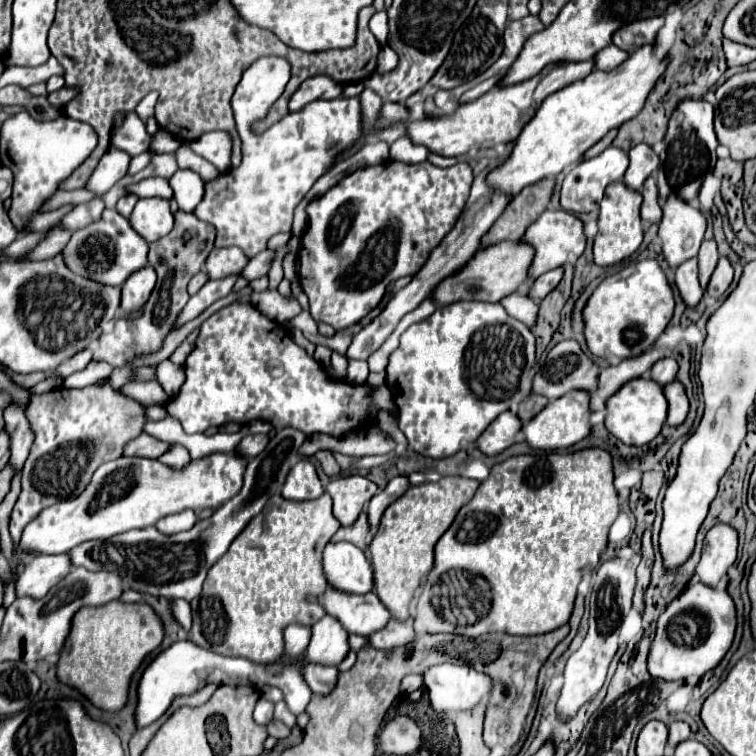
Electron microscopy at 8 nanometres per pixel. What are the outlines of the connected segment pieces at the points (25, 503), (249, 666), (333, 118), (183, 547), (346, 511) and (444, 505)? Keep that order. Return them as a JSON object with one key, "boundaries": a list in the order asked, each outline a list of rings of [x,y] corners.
{"boundaries":[[[[108,381],[96,383],[84,389],[52,389],[42,395],[34,395],[26,409],[30,425],[34,427],[34,443],[24,463],[22,493],[14,505],[10,517],[10,535],[14,539],[14,559],[18,539],[24,527],[48,505],[76,499],[90,483],[94,471],[112,459],[124,455],[128,441],[144,433],[146,413],[144,405],[120,389],[114,389]]],[[[178,641],[166,651],[162,651],[144,671],[140,685],[138,685],[138,709],[136,709],[136,723],[138,727],[146,727],[154,723],[178,695],[192,695],[206,687],[208,683],[216,685],[230,685],[230,687],[264,687],[272,685],[282,689],[284,701],[294,715],[300,715],[308,703],[310,693],[306,693],[306,681],[302,675],[302,663],[270,663],[260,665],[248,659],[234,659],[224,655],[214,655],[204,647],[194,645],[192,641]]],[[[330,99],[330,101],[314,101],[306,105],[302,111],[290,111],[286,117],[282,117],[278,123],[268,127],[264,133],[256,135],[252,131],[252,125],[258,121],[252,113],[242,113],[234,105],[234,119],[236,127],[242,139],[242,165],[238,169],[230,169],[232,173],[218,175],[216,179],[206,183],[204,199],[194,209],[194,213],[212,223],[216,227],[216,245],[218,247],[240,247],[246,257],[254,257],[260,251],[266,249],[266,241],[276,233],[288,233],[292,227],[292,215],[294,207],[300,203],[300,199],[310,191],[310,187],[316,183],[318,177],[322,177],[330,165],[334,163],[336,155],[354,145],[362,137],[360,129],[360,99]]],[[[294,427],[276,431],[266,449],[248,461],[242,489],[212,517],[196,521],[192,529],[180,531],[176,535],[164,535],[154,525],[150,525],[146,529],[114,535],[112,539],[82,543],[70,551],[72,567],[80,565],[88,571],[116,571],[122,577],[122,583],[138,593],[160,595],[166,599],[194,599],[202,589],[208,569],[228,551],[230,543],[242,533],[242,529],[264,509],[266,501],[282,489],[288,471],[300,459],[296,449],[304,439],[306,435]]],[[[350,475],[350,477],[340,477],[332,479],[326,485],[326,491],[332,495],[334,501],[334,517],[342,525],[352,525],[364,505],[376,495],[378,487],[360,475]]],[[[458,475],[442,477],[436,483],[410,487],[384,511],[380,527],[370,543],[370,555],[374,565],[376,595],[396,621],[406,621],[410,617],[408,607],[412,595],[420,587],[422,579],[434,569],[434,547],[438,539],[452,525],[462,505],[476,493],[478,485],[478,481]]]]}

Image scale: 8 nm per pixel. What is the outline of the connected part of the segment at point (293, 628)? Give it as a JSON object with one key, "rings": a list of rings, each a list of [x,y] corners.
{"rings":[[[288,625],[284,629],[284,643],[286,643],[286,655],[302,655],[310,643],[312,627],[310,625]]]}

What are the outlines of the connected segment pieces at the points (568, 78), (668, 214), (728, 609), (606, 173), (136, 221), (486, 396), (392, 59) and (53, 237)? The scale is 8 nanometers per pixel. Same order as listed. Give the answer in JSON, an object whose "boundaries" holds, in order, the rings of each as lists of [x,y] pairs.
{"boundaries":[[[[582,61],[582,63],[550,63],[542,69],[542,75],[536,75],[534,79],[528,79],[526,83],[518,83],[514,87],[494,87],[482,97],[478,97],[472,103],[456,107],[456,111],[442,119],[424,117],[420,121],[408,123],[408,135],[420,145],[426,145],[432,153],[444,155],[444,157],[458,157],[468,153],[470,149],[488,149],[498,143],[510,143],[518,137],[518,131],[522,131],[524,123],[530,121],[530,115],[540,107],[540,103],[546,99],[546,95],[584,79],[594,71],[594,61]]],[[[666,199],[662,209],[664,217],[658,235],[662,239],[664,259],[674,271],[684,261],[698,255],[706,231],[706,219],[690,203],[678,203],[678,199]]],[[[696,577],[686,585],[686,591],[674,599],[658,617],[656,637],[648,655],[648,673],[654,679],[698,683],[704,673],[712,671],[728,653],[734,641],[736,609],[728,593],[706,587]]],[[[608,147],[606,151],[602,151],[598,157],[592,159],[582,159],[582,163],[578,163],[576,169],[572,169],[562,183],[562,191],[560,191],[560,205],[564,211],[574,213],[574,215],[582,215],[582,213],[592,213],[594,209],[598,209],[604,189],[610,183],[622,181],[624,173],[628,167],[628,153],[624,153],[618,147]]],[[[162,197],[140,199],[130,215],[130,225],[148,243],[168,235],[174,225],[168,199],[162,199]]],[[[458,301],[458,303],[450,303],[446,307],[438,307],[428,319],[408,327],[402,337],[400,337],[400,347],[390,355],[390,363],[388,363],[388,377],[386,377],[386,385],[394,395],[394,403],[398,407],[398,423],[400,423],[400,431],[406,435],[410,449],[414,449],[420,455],[426,457],[434,457],[434,459],[442,459],[442,457],[450,457],[460,449],[460,443],[474,443],[480,435],[482,429],[486,429],[486,425],[490,425],[502,411],[510,409],[512,403],[520,403],[526,395],[530,395],[530,379],[534,377],[534,335],[530,333],[528,325],[524,325],[518,319],[512,319],[504,307],[500,303],[484,303],[484,301]]],[[[384,45],[378,53],[378,67],[376,67],[376,73],[384,74],[388,71],[392,71],[394,67],[398,65],[398,55],[393,49],[390,49],[388,45]]],[[[55,224],[48,230],[48,235],[40,242],[40,245],[30,253],[30,259],[50,259],[58,255],[65,248],[70,240],[72,233],[62,229]]]]}

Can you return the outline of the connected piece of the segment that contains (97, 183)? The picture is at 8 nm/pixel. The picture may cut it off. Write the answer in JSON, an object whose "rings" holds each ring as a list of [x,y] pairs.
{"rings":[[[110,145],[106,155],[100,159],[94,175],[90,177],[90,183],[86,187],[98,195],[104,195],[116,181],[120,181],[128,173],[130,155],[126,151],[120,151],[118,147]]]}

